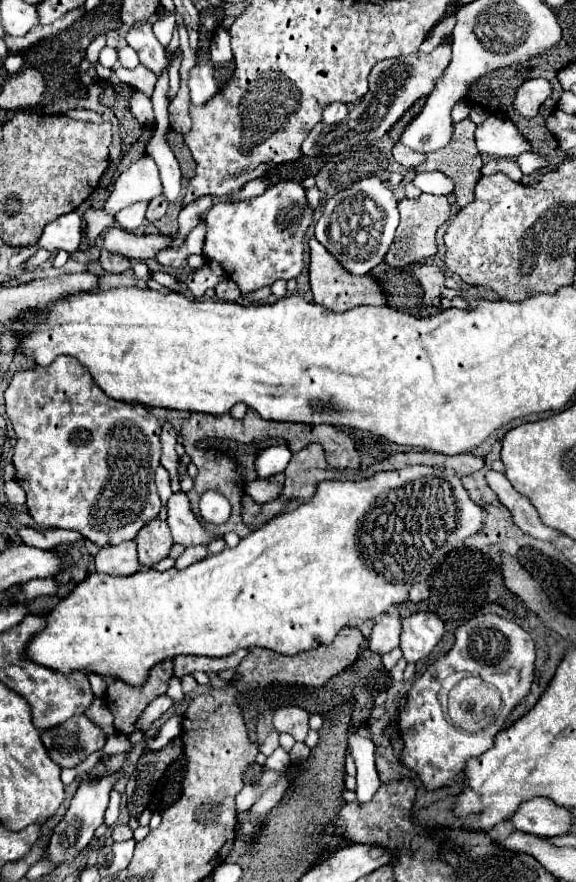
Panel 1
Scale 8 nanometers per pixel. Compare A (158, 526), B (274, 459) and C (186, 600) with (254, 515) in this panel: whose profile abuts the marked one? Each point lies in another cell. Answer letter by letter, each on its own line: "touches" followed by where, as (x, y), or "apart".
A: apart
B: apart
C: touches (269, 521)

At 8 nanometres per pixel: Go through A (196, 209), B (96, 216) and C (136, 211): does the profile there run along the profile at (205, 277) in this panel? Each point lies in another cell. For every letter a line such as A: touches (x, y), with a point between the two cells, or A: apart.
A: apart
B: apart
C: apart

